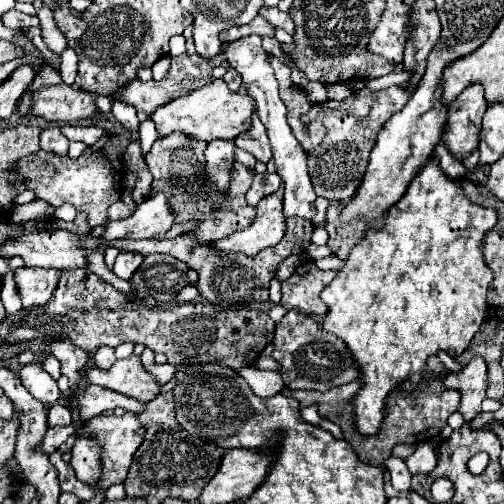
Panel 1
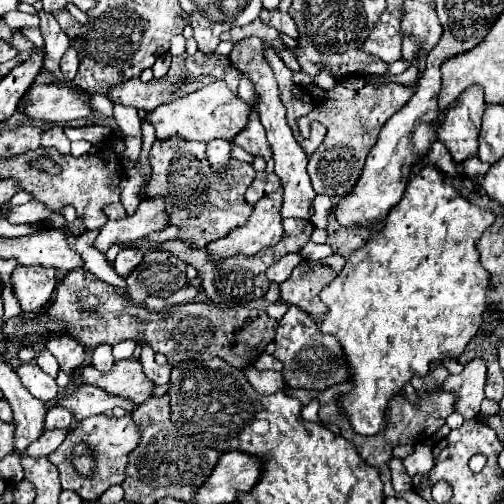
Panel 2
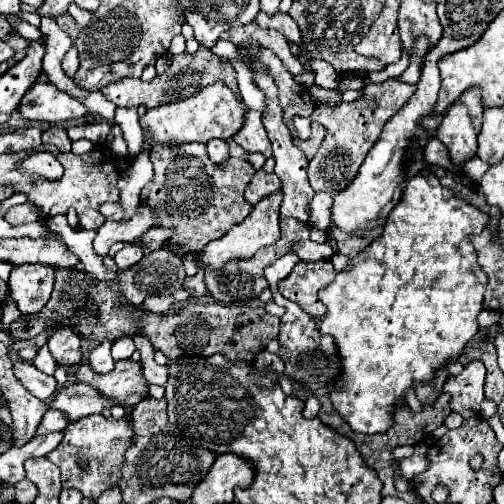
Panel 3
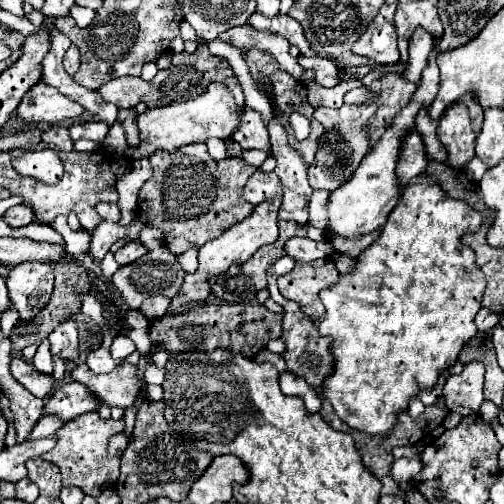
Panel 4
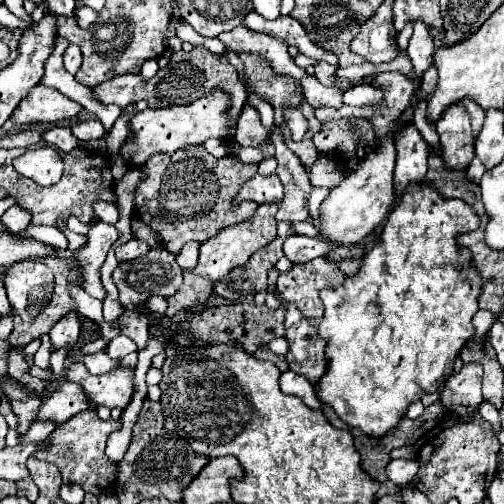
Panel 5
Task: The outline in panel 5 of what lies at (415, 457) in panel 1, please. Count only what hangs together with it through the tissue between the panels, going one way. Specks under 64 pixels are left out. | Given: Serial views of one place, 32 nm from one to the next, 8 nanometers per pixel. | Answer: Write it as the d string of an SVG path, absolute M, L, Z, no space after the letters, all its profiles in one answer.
M392 460L392 462L388 464L386 472L388 472L388 478L390 478L394 484L402 486L402 484L408 484L408 482L416 476L416 472L418 472L418 462L416 462L416 460Z

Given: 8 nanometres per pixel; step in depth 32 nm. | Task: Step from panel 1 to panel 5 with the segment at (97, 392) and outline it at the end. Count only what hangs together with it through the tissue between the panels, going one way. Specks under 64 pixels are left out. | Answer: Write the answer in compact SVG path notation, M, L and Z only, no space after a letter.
M60 382L52 394L42 398L38 420L66 422L88 408L94 408L94 404L88 404L88 396L84 396L84 390L78 384Z

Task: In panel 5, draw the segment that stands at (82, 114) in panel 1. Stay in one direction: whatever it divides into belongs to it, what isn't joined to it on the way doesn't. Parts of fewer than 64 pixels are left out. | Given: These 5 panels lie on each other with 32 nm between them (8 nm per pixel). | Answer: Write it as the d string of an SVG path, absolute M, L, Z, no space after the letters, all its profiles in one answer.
M36 84L26 98L18 104L12 118L18 124L34 124L34 122L60 122L74 118L82 112L82 106L64 94L56 92L56 88L48 88L44 84Z

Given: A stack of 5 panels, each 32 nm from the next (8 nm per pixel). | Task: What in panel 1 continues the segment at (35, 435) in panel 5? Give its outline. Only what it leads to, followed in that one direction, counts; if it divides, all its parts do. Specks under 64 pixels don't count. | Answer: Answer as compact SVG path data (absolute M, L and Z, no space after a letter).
M60 402L50 406L48 412L48 426L68 426L72 424L72 414L68 408L64 408Z

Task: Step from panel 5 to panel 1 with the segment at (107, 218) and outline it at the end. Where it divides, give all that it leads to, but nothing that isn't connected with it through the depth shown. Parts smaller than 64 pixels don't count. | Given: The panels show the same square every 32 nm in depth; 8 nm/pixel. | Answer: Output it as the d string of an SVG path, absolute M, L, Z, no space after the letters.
M118 200L116 204L110 206L110 210L108 210L108 220L124 220L124 218L128 218L130 214L132 214L132 208L128 208L122 200Z

